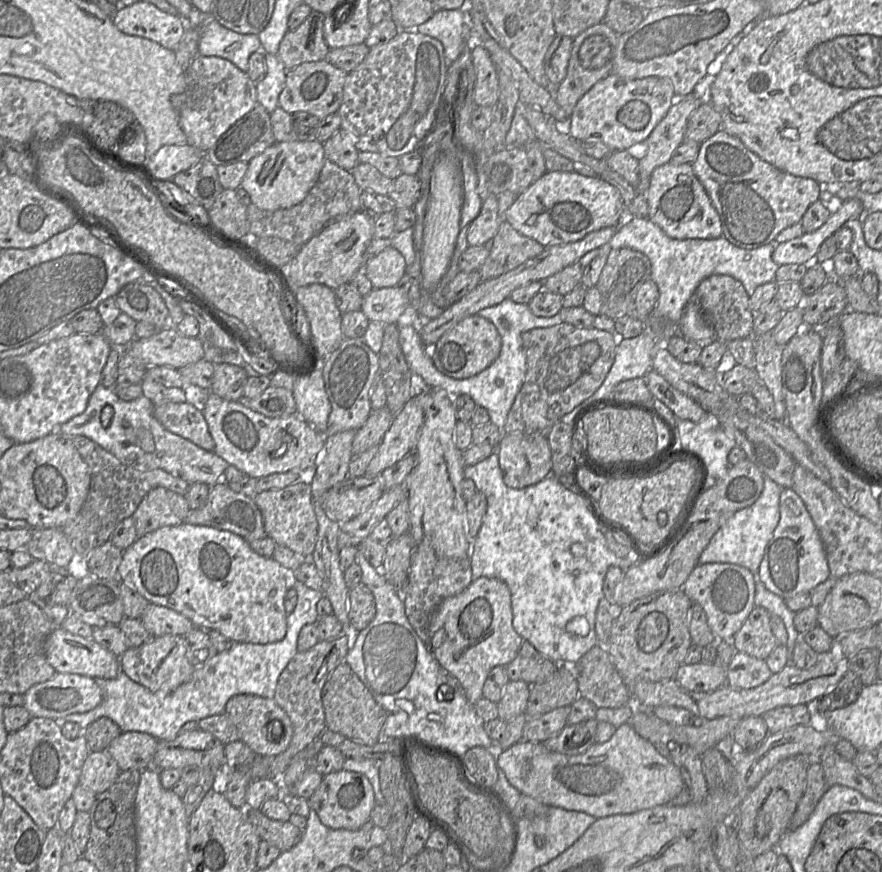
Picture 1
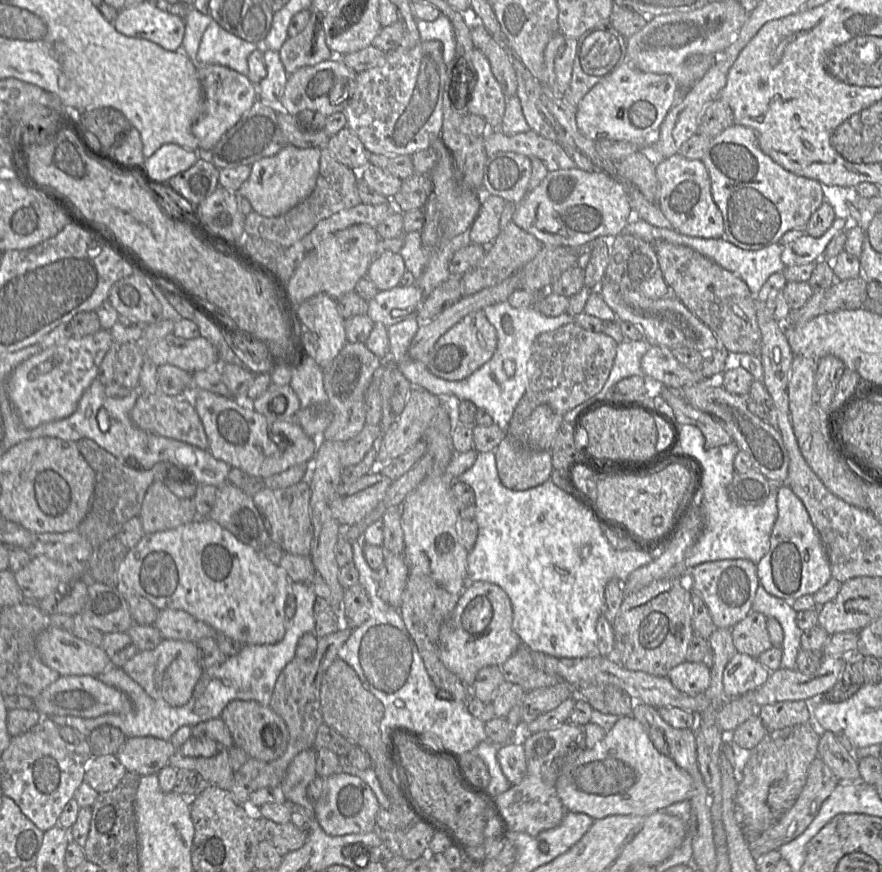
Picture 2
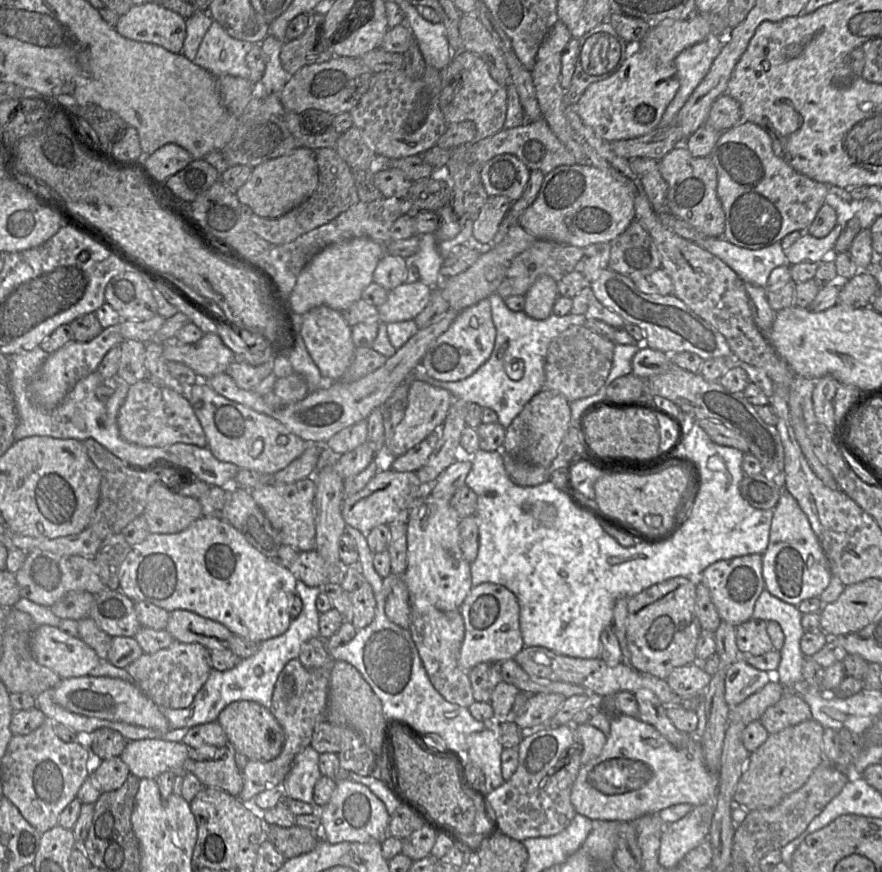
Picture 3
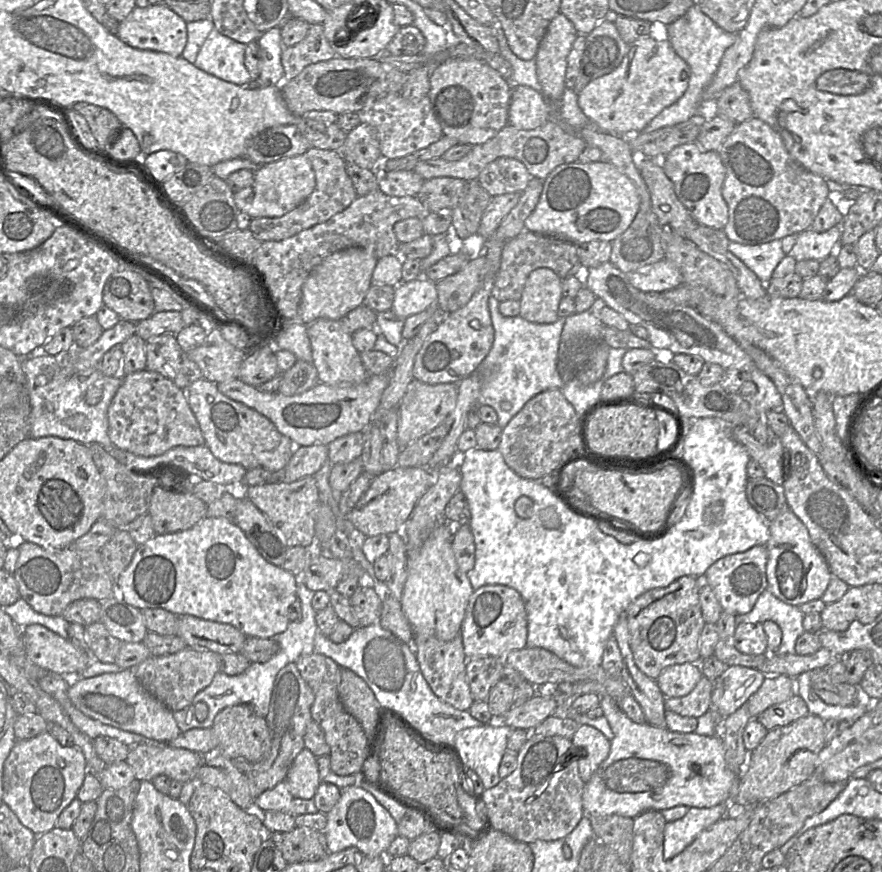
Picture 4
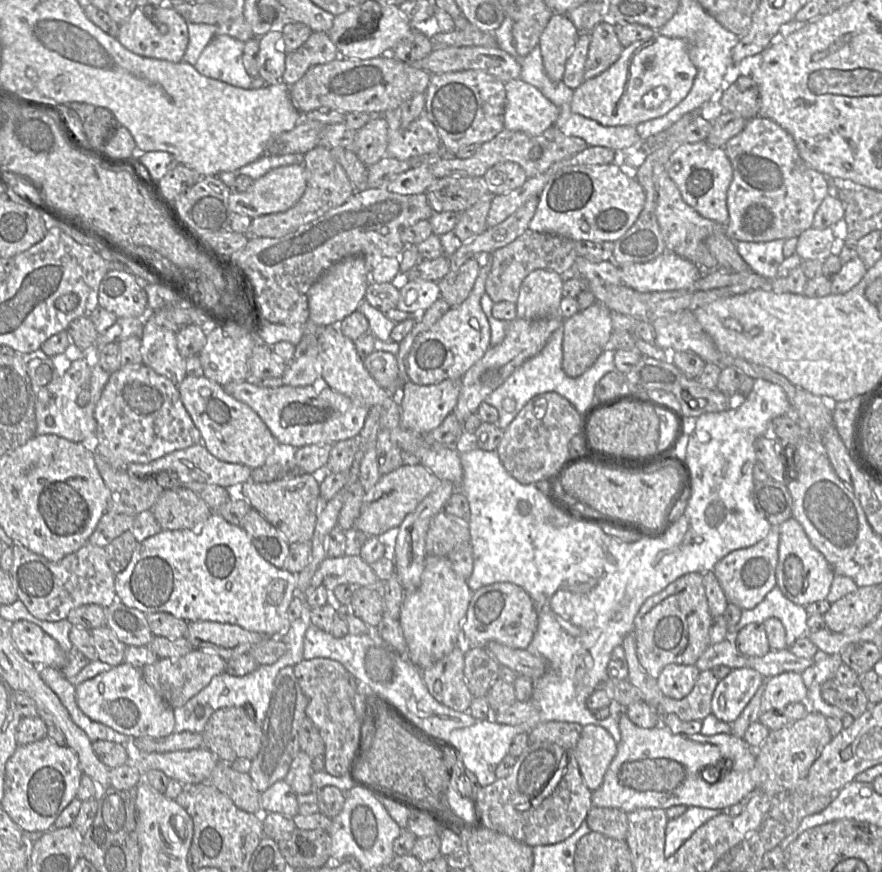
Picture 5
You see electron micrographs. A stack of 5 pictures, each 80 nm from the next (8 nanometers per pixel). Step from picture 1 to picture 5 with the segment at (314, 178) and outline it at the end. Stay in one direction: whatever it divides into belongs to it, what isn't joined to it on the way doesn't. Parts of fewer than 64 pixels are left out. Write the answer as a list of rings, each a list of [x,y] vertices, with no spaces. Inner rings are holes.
[[[293,164],[270,170],[244,192],[232,191],[229,206],[234,213],[256,218],[261,215],[284,212],[293,207],[306,189],[307,177],[303,164]]]

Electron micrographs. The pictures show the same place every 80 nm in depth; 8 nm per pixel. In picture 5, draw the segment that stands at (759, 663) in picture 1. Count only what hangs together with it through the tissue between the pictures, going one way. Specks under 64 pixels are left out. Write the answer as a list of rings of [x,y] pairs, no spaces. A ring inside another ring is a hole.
[[[750,667],[732,669],[732,671],[723,679],[718,681],[711,699],[711,713],[719,720],[731,724],[741,714],[745,706],[754,696],[765,678]]]

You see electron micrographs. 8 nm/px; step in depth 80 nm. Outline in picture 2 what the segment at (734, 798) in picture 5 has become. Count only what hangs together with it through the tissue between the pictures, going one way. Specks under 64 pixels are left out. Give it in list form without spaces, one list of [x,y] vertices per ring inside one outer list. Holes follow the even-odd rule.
[[[625,716],[619,718],[603,740],[591,749],[584,749],[573,762],[562,768],[556,781],[556,791],[566,811],[584,813],[594,820],[611,815],[644,816],[689,800],[692,778],[671,758],[655,748],[645,728],[635,717]]]

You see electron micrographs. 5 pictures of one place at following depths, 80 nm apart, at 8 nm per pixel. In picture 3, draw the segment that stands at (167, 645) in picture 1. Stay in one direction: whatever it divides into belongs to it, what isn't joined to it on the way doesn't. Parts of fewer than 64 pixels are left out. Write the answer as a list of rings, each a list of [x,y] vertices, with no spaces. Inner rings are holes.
[[[174,642],[171,646],[154,654],[143,654],[124,668],[132,681],[158,707],[185,709],[208,680],[212,671],[209,650],[200,644]]]

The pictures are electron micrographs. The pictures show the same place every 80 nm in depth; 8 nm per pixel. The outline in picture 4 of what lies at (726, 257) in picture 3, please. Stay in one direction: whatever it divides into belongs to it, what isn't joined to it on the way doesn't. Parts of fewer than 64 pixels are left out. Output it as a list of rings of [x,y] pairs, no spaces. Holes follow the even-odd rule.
[[[780,239],[757,245],[730,241],[728,249],[754,272],[764,284],[772,279],[774,269],[787,256],[782,250]]]

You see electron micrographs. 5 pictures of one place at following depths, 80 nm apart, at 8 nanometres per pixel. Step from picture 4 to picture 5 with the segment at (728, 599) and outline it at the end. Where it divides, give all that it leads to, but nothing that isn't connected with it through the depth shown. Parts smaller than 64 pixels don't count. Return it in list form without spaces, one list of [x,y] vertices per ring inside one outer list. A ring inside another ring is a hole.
[[[772,525],[764,539],[753,546],[729,553],[716,563],[713,573],[728,603],[738,606],[741,610],[752,609],[776,586],[779,537],[779,526]]]

